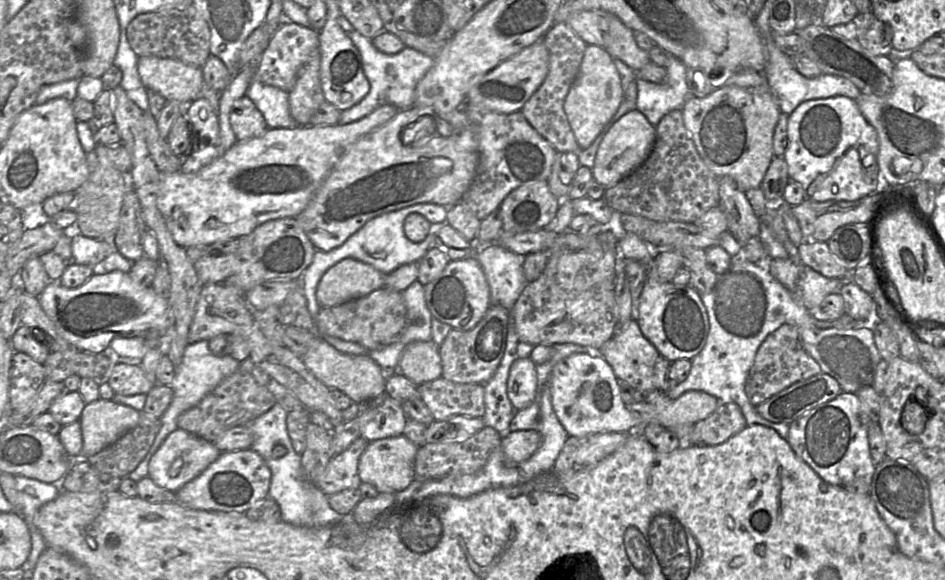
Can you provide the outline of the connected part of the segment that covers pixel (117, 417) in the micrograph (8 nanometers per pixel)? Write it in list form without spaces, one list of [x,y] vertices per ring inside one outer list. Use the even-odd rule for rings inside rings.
[[[99,398],[86,404],[79,422],[82,430],[82,458],[89,458],[117,441],[139,423],[141,412],[136,409]]]

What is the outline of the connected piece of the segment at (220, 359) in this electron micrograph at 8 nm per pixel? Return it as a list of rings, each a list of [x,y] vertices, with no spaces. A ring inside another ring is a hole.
[[[201,340],[188,344],[185,348],[181,363],[175,367],[175,375],[171,384],[169,385],[174,392],[174,397],[167,410],[160,417],[161,428],[145,458],[127,477],[136,482],[147,477],[150,460],[164,442],[166,437],[178,428],[178,417],[186,410],[197,405],[223,379],[235,373],[240,366],[241,362],[237,361],[230,355],[215,356],[209,349],[208,340]]]

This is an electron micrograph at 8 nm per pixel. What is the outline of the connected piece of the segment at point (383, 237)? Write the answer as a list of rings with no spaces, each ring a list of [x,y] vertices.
[[[433,203],[408,206],[369,220],[337,248],[330,251],[316,250],[312,263],[304,271],[299,280],[299,288],[306,297],[307,308],[311,316],[315,319],[321,308],[316,299],[316,290],[321,277],[330,267],[345,258],[353,258],[370,264],[378,271],[388,275],[402,265],[419,262],[430,249],[430,241],[422,240],[418,243],[410,241],[404,232],[404,221],[406,217],[412,213],[419,213],[431,224],[443,224],[446,222],[447,212],[447,207]]]

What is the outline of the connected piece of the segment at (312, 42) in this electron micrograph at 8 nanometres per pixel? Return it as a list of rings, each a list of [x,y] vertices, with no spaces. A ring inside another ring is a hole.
[[[285,21],[272,36],[263,52],[254,79],[270,86],[290,92],[294,87],[300,69],[320,50],[319,31]]]

